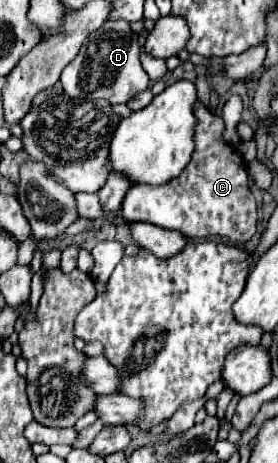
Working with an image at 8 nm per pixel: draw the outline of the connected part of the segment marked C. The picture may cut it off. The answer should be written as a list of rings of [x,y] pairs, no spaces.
[[[201,101],[195,103],[193,115],[197,119],[195,151],[185,171],[161,187],[133,185],[123,199],[121,215],[129,223],[147,221],[163,229],[175,229],[189,239],[219,235],[229,237],[235,243],[245,243],[257,231],[257,207],[249,191],[243,159],[221,139],[225,129],[221,117],[211,115]]]

